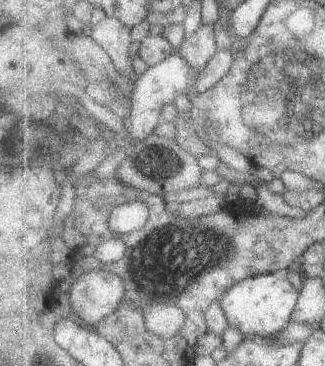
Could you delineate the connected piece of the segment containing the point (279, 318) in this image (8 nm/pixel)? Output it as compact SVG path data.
M283 272L247 278L239 282L227 297L221 297L230 325L247 336L274 337L292 321L301 292Z

